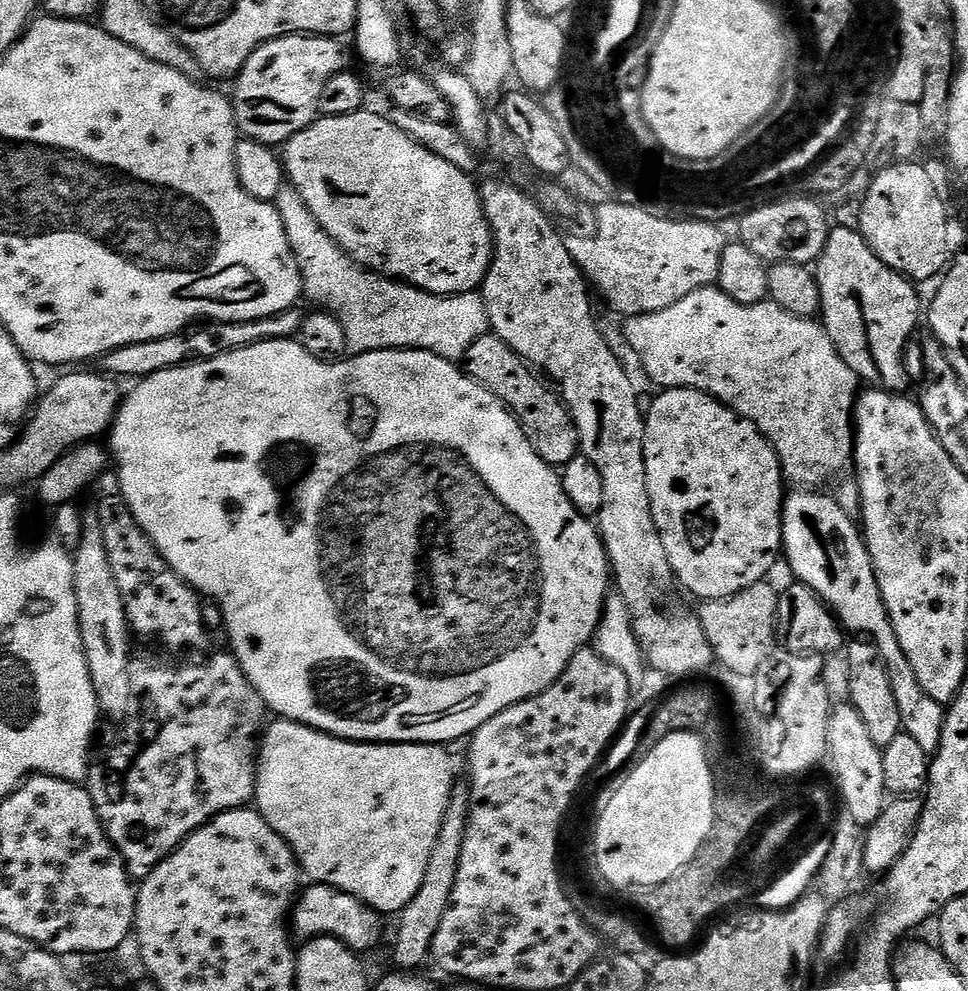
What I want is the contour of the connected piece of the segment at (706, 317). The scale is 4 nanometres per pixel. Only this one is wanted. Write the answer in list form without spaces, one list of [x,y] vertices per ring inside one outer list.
[[[709,286],[694,290],[694,294],[686,294],[682,302],[674,302],[674,306],[666,306],[666,310],[658,310],[654,314],[642,314],[641,316],[630,316],[623,321],[624,340],[632,347],[638,363],[644,367],[644,372],[657,385],[657,389],[666,388],[693,388],[699,392],[705,392],[721,400],[730,410],[734,410],[742,418],[746,418],[752,425],[763,434],[772,445],[773,452],[780,458],[780,468],[784,472],[784,479],[792,486],[824,486],[827,480],[835,481],[845,471],[844,468],[853,463],[854,460],[854,413],[858,399],[858,378],[846,362],[838,354],[834,342],[830,342],[828,331],[824,329],[823,323],[807,316],[795,316],[782,306],[771,302],[762,304],[743,304],[734,302],[719,286]]]

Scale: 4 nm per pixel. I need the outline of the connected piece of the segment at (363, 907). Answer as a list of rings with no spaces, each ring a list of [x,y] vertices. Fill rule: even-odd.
[[[312,882],[299,893],[296,903],[292,905],[290,928],[297,941],[307,942],[315,940],[317,936],[333,936],[353,952],[365,954],[379,942],[384,932],[384,924],[380,920],[383,920],[381,913],[369,904],[363,904],[357,896],[346,894],[329,884]]]

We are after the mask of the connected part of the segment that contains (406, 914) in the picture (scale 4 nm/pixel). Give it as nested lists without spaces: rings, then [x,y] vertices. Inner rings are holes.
[[[464,782],[453,783],[438,838],[434,838],[434,850],[430,850],[430,863],[426,866],[422,886],[418,886],[418,894],[414,894],[398,914],[397,920],[400,921],[396,924],[396,941],[392,944],[392,960],[397,969],[420,970],[424,960],[426,964],[432,955],[434,934],[438,934],[442,914],[446,914],[446,906],[450,906],[450,894],[454,894],[454,882],[458,882],[458,862],[462,862],[462,842],[466,842],[469,814],[470,788]]]

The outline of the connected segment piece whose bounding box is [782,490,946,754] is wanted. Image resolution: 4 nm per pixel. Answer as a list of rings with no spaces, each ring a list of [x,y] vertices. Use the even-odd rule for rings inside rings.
[[[792,490],[784,498],[784,547],[783,559],[799,583],[805,584],[814,594],[823,598],[836,614],[841,628],[848,634],[859,634],[876,645],[882,662],[890,674],[890,686],[894,686],[894,698],[898,702],[898,714],[902,718],[902,730],[915,738],[930,754],[936,753],[942,742],[945,705],[934,702],[926,690],[922,690],[910,661],[894,634],[886,602],[878,590],[878,578],[864,545],[861,525],[852,521],[845,505],[831,495],[823,496],[820,490]]]

